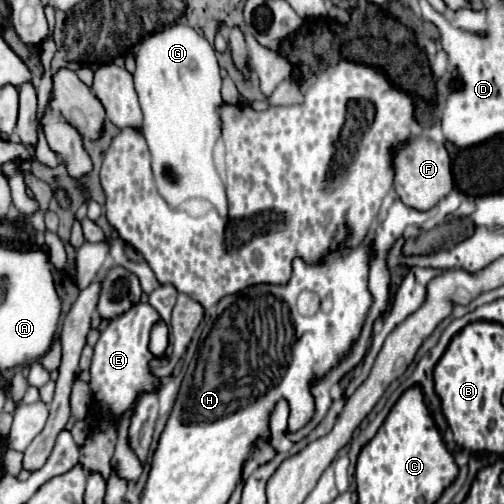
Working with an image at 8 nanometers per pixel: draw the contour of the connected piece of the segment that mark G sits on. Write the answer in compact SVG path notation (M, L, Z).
M167 26L140 44L134 86L144 112L142 132L152 154L152 170L162 198L172 208L178 208L184 200L202 198L224 212L224 182L212 162L212 146L220 132L218 108L222 104L222 80L214 48L188 26Z

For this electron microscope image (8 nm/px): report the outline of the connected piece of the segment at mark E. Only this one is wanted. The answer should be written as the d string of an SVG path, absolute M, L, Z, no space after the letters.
M138 302L128 312L114 318L100 334L90 366L90 386L94 390L94 400L102 406L96 414L104 420L120 420L122 412L134 406L134 398L140 390L154 392L160 388L160 382L148 372L148 362L152 360L148 352L148 332L156 320L160 320L158 312L148 302Z

